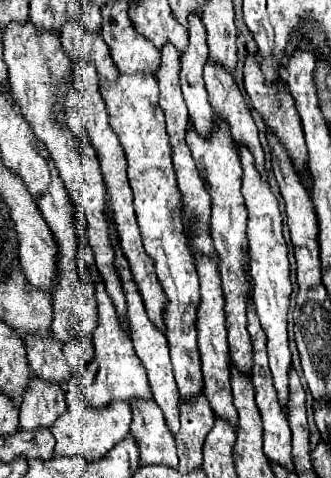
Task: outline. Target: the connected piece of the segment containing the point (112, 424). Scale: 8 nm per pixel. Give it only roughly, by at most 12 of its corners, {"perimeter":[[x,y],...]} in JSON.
{"perimeter":[[79,379],[55,421],[55,457],[103,459],[129,435],[131,407],[91,411]]}

